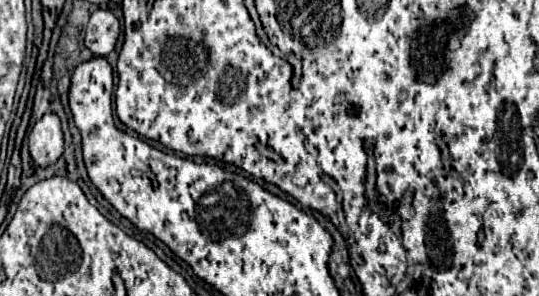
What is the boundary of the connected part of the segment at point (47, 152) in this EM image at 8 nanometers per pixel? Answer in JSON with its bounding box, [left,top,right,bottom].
[29,113,63,167]

